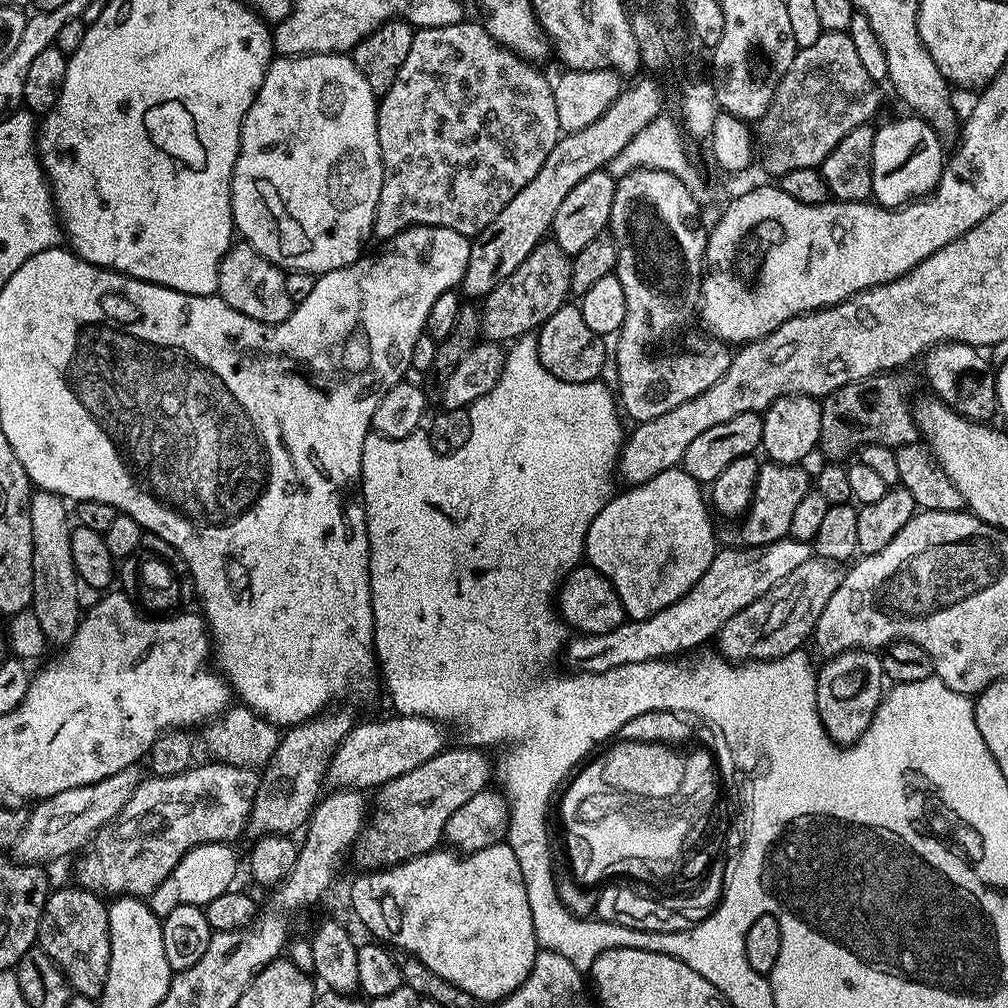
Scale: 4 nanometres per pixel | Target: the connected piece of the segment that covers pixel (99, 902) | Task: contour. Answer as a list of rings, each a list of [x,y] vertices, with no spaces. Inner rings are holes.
[[[71,887],[49,891],[38,926],[38,947],[60,967],[75,995],[99,998],[110,970],[108,904],[95,892]]]

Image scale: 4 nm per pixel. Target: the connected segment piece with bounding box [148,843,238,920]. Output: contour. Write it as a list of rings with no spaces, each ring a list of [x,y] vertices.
[[[204,843],[190,849],[170,872],[169,878],[148,898],[152,913],[161,920],[165,919],[174,908],[182,905],[204,907],[205,904],[228,892],[238,872],[238,862],[231,845],[222,843]]]

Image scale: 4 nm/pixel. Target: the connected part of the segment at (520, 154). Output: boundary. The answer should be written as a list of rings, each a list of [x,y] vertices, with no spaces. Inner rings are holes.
[[[461,22],[450,26],[438,26],[437,28],[422,28],[412,33],[410,42],[410,54],[406,54],[406,62],[402,62],[402,70],[398,70],[398,78],[386,90],[378,100],[376,105],[376,121],[378,122],[378,146],[382,154],[382,166],[384,167],[384,177],[382,178],[382,194],[378,194],[378,210],[372,223],[372,236],[380,239],[380,242],[387,242],[402,230],[411,228],[413,224],[425,224],[426,226],[446,226],[450,230],[458,230],[458,234],[475,238],[479,232],[542,170],[542,162],[546,162],[550,150],[561,138],[561,130],[558,126],[558,109],[554,107],[554,94],[552,93],[554,84],[547,80],[539,72],[535,63],[529,62],[516,52],[511,52],[503,44],[497,42],[491,34],[484,28],[483,23],[468,24]]]

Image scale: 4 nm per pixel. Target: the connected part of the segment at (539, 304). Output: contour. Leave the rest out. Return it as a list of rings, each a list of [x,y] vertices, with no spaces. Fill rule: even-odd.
[[[551,238],[541,240],[539,246],[528,255],[526,262],[522,262],[522,266],[514,270],[514,274],[498,282],[492,293],[483,297],[480,308],[480,330],[483,339],[488,342],[515,342],[521,336],[535,333],[548,321],[550,314],[558,311],[563,304],[569,303],[571,290],[572,256],[562,251],[555,240]]]

